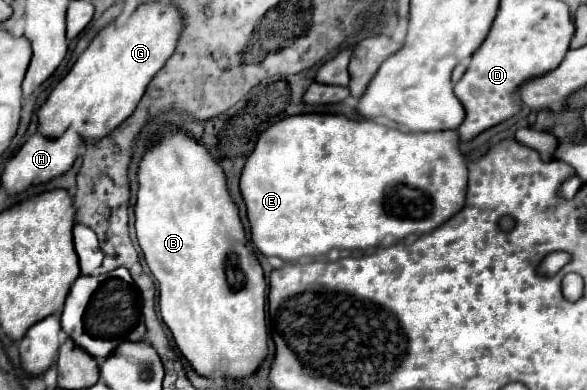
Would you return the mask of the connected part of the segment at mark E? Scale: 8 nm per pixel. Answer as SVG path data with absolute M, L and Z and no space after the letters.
M294 115L278 121L272 125L268 131L264 131L250 153L242 177L240 177L240 191L246 203L248 211L248 221L250 221L250 231L252 231L252 241L256 249L270 257L276 255L284 261L296 261L300 257L318 257L328 253L330 249L368 249L376 247L384 241L386 235L392 235L394 239L404 239L412 233L428 233L448 221L452 215L456 215L466 201L466 185L468 185L468 169L466 169L466 159L462 157L458 149L458 133L456 131L432 131L432 133L402 133L398 129L390 129L386 125L378 125L370 119L360 119L352 121L346 119L344 115Z

